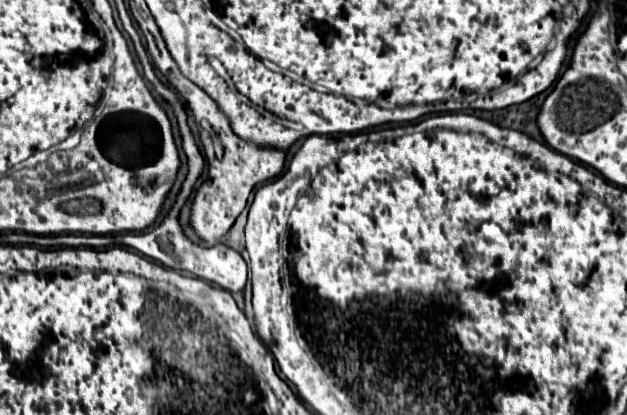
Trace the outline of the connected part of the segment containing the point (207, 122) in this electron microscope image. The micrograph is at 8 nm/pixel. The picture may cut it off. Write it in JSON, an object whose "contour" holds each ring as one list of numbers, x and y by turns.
{"contour":[[173,70,173,74,169,74,167,78,169,78,171,86,177,90,177,94,185,100,189,110,193,112,195,124,199,128,199,140,205,150,205,160,207,160,209,172,207,172,207,180,201,184,201,188,197,190,195,198,193,198,189,224,191,224,193,232,203,242,213,246,229,232,229,228,233,226,237,216,243,212,247,198,249,198,251,190,255,188,255,184,265,182,283,170,285,152,263,150,263,148,243,142,239,136,235,136,231,132,225,114,217,108,217,104,199,86,195,86,191,80,187,80,183,74,179,74,179,70]]}

